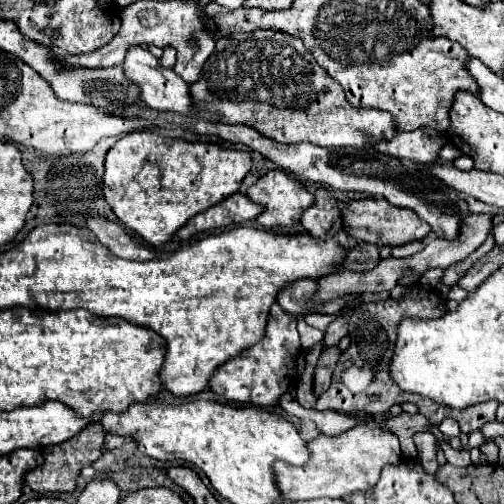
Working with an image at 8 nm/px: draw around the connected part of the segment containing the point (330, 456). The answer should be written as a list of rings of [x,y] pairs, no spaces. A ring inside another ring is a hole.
[[[360,425],[338,437],[318,435],[314,441],[308,441],[312,457],[302,467],[292,467],[286,463],[274,463],[274,475],[282,495],[290,501],[302,499],[320,499],[320,497],[348,497],[356,491],[368,491],[378,481],[380,471],[386,465],[400,465],[402,451],[400,441],[392,431]]]

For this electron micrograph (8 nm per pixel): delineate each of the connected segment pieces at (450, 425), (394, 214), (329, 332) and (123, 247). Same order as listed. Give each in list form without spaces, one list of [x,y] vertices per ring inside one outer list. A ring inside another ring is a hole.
[[[446,418],[442,421],[440,431],[442,431],[446,437],[459,437],[461,433],[458,423],[452,418]]]
[[[352,199],[344,205],[342,209],[342,223],[344,223],[344,231],[364,243],[374,243],[374,245],[390,245],[390,247],[398,247],[398,245],[406,245],[410,241],[416,239],[424,239],[430,233],[430,227],[410,209],[404,207],[394,207],[384,199]]]
[[[336,317],[336,319],[328,325],[328,329],[326,329],[326,333],[324,333],[324,345],[326,345],[326,347],[336,345],[346,333],[348,333],[348,319],[346,319],[346,317]]]
[[[88,217],[86,227],[90,227],[90,231],[94,231],[98,241],[106,249],[110,249],[110,253],[114,253],[122,259],[130,259],[130,261],[154,259],[152,249],[146,249],[146,245],[142,245],[138,239],[130,239],[128,231],[120,223],[114,223],[104,217]]]

